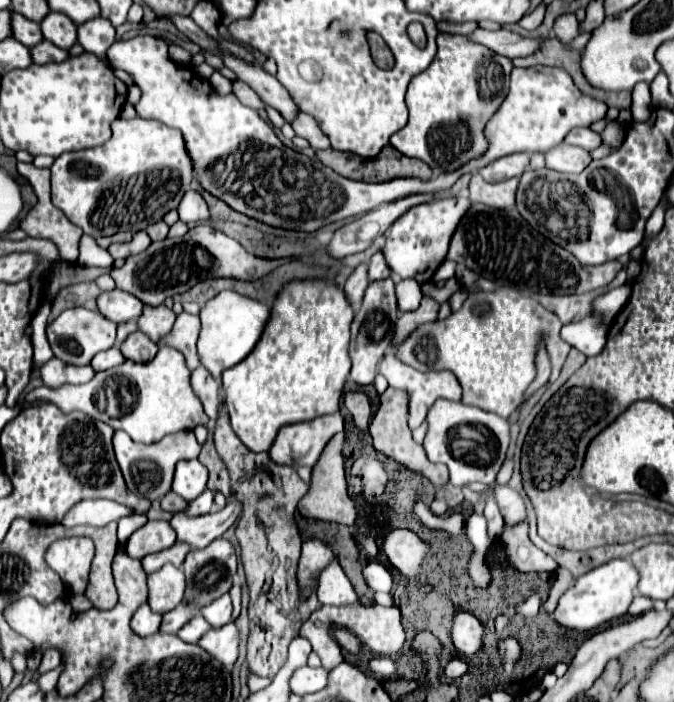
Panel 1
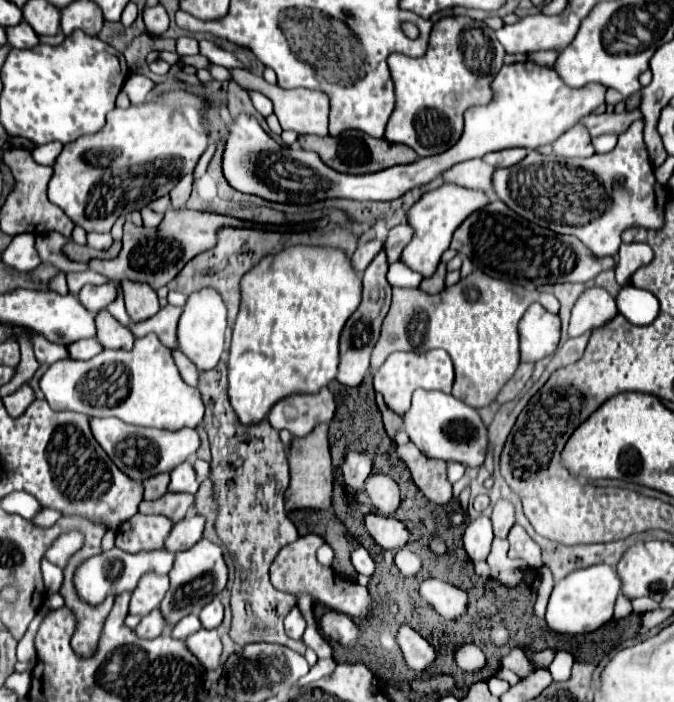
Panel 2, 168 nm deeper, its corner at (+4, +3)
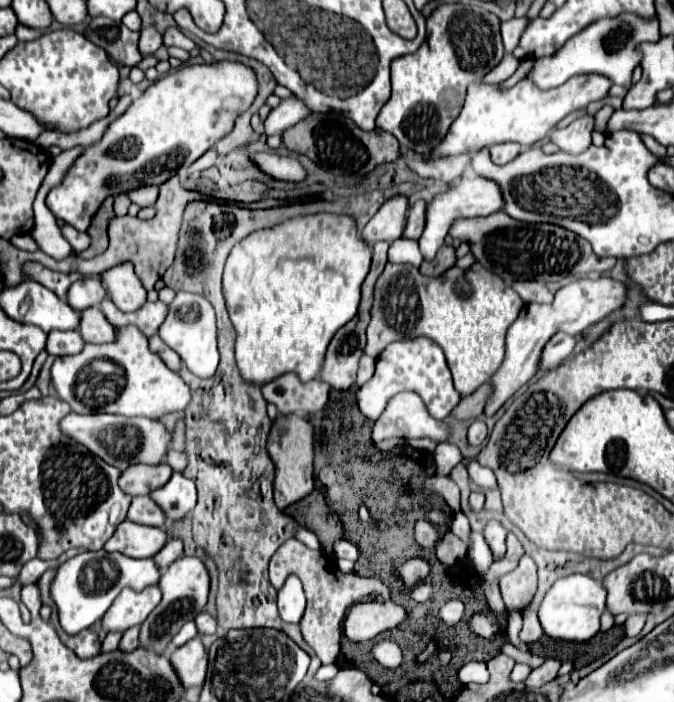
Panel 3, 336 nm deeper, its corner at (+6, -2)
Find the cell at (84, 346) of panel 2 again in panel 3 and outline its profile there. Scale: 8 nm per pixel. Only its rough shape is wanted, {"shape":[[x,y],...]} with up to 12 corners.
{"shape":[[51,332],[47,352],[71,356],[83,350],[79,332]]}

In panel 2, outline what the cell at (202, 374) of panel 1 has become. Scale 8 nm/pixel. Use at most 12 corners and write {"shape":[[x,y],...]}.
{"shape":[[179,349],[173,361],[185,383],[197,387],[197,367]]}

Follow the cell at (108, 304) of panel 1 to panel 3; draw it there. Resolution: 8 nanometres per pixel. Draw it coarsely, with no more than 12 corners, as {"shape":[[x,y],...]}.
{"shape":[[79,280],[69,288],[71,308],[101,304],[105,288],[97,280]]}

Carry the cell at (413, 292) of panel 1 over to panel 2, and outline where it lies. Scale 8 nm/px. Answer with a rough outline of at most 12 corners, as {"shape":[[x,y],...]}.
{"shape":[[401,259],[389,265],[387,279],[397,287],[417,287],[421,273]]}

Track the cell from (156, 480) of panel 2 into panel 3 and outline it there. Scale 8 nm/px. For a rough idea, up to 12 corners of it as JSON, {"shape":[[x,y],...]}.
{"shape":[[135,464],[121,474],[129,496],[145,496],[165,486],[173,470]]}

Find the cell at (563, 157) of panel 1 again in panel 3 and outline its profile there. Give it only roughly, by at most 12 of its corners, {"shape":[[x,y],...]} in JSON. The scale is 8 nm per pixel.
{"shape":[[593,116],[553,130],[561,152],[581,154],[591,146]]}

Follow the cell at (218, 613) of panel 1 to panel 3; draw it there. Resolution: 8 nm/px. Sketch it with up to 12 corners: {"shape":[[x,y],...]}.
{"shape":[[207,612],[195,618],[199,634],[213,634],[217,620]]}

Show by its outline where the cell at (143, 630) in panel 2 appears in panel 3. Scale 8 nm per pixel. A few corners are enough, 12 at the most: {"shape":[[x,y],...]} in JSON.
{"shape":[[139,626],[125,630],[119,648],[139,648]]}

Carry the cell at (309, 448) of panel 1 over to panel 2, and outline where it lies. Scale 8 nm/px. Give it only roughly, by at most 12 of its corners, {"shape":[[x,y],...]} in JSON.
{"shape":[[327,387],[277,401],[267,419],[291,435],[307,435],[331,421]]}

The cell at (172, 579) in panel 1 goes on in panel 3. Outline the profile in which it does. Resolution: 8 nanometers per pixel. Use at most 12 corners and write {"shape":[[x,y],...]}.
{"shape":[[125,588],[105,612],[107,632],[139,626],[159,602],[161,590]]}

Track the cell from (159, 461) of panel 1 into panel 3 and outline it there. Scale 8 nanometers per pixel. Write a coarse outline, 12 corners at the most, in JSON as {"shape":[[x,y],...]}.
{"shape":[[67,414],[61,430],[107,464],[161,464],[171,432],[151,418]]}

